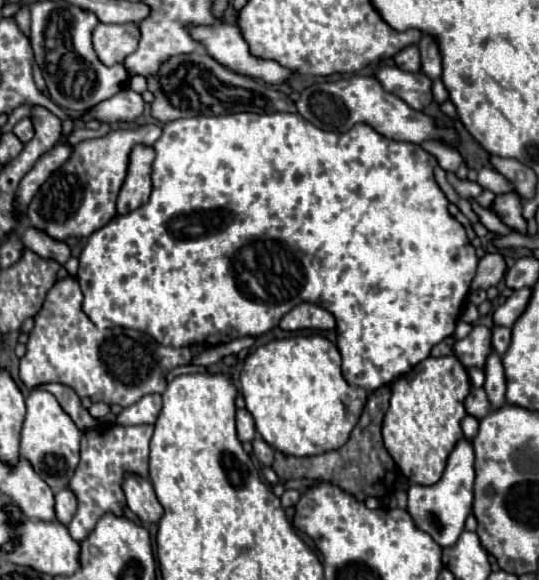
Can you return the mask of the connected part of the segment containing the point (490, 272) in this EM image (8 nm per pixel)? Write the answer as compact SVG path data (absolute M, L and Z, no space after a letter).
M487 253L487 255L479 261L479 267L477 267L477 273L475 273L475 277L473 277L473 283L471 283L469 293L471 293L473 289L489 289L491 285L497 285L497 283L503 279L503 275L505 275L505 261L503 261L503 257L501 257L499 253Z

